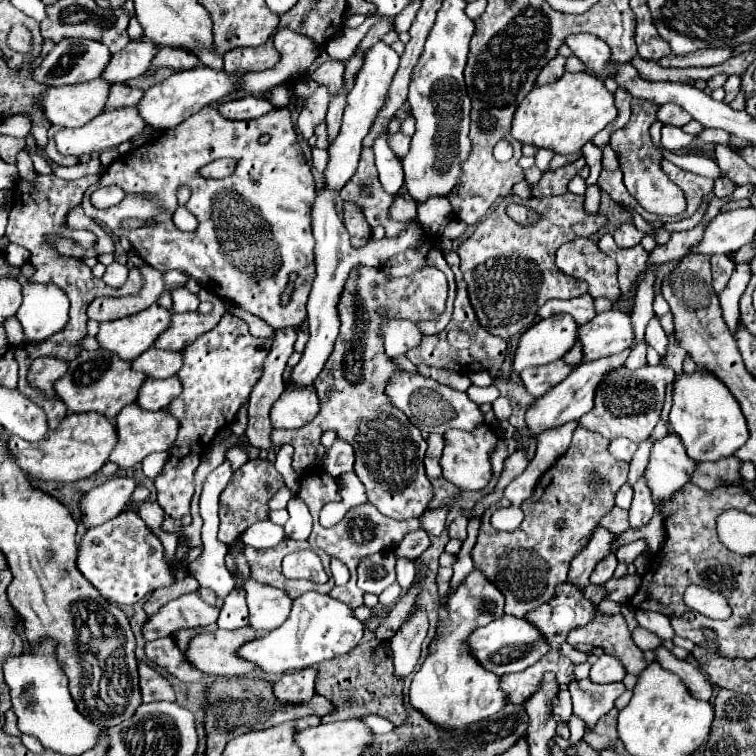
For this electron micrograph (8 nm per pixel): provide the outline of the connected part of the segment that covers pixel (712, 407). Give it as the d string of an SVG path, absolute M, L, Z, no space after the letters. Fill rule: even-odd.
M695 366L691 374L679 372L673 384L673 408L669 414L675 434L681 438L687 456L693 460L721 460L733 456L749 438L745 416L729 392L729 388L717 380L707 368Z

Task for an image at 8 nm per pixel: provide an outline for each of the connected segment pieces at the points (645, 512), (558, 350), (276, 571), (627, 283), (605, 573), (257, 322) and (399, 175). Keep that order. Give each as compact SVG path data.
M643 478L633 486L633 490L635 490L635 496L633 496L633 504L629 508L629 526L641 528L641 526L649 524L649 520L653 518L655 506L653 506L649 488L645 486Z
M557 314L533 324L521 334L513 358L513 372L559 360L575 344L579 324L569 314Z
M285 538L277 546L265 548L265 550L257 550L253 546L243 546L243 556L251 568L251 576L257 582L271 584L271 586L279 588L279 576L283 576L281 574L283 556L289 554L291 548L301 548L301 546L307 546L307 544L293 542L293 540Z
M603 234L597 242L597 246L601 248L601 252L605 252L607 256L613 258L619 266L619 284L621 284L621 298L629 292L631 284L635 282L637 274L645 268L645 250L641 244L633 246L633 248L620 248L615 244L611 234Z
M615 554L605 556L605 558L595 566L595 570L593 570L593 574L591 574L591 584L605 584L609 578L613 578L615 566L617 566Z
M227 304L227 310L229 310L229 312L233 312L235 316L241 316L241 318L249 324L249 330L251 330L257 338L273 338L273 336L275 336L275 330L273 330L271 326L267 326L261 318L251 316L251 314L249 314L249 312L245 312L243 308L233 306L233 304Z
M385 134L375 140L373 152L375 152L375 166L379 170L381 186L387 192L397 194L397 190L403 186L403 168L401 168L401 160L387 146Z

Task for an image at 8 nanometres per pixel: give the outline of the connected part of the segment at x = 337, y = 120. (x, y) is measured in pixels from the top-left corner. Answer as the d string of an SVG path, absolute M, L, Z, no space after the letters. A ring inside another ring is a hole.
M345 92L335 96L333 102L329 102L329 110L327 110L327 134L329 134L329 144L337 138L339 126L341 126L341 116L343 116L343 108L345 108Z

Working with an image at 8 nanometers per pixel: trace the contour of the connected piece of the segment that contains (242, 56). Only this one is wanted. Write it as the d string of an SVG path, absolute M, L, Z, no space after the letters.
M269 38L263 46L257 48L235 48L225 54L225 72L257 72L273 68L281 54L273 48L273 38Z

